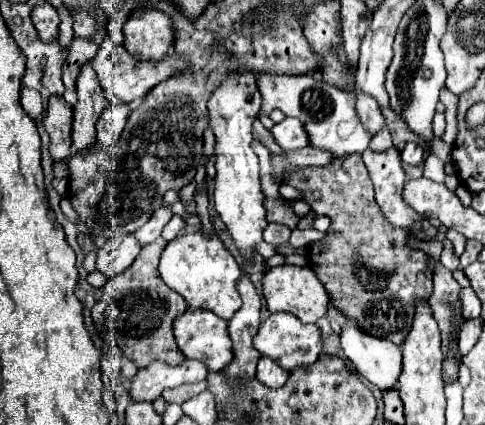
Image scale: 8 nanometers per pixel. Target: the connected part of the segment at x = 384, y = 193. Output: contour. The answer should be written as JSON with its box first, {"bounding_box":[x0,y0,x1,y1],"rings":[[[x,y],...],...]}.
{"bounding_box":[362,148,424,228],"rings":[[[368,148],[362,152],[362,162],[368,168],[368,174],[374,182],[378,206],[382,208],[388,222],[392,222],[394,226],[410,228],[416,222],[424,220],[420,214],[412,212],[402,199],[404,170],[396,148],[388,148],[384,152],[374,152]]]}

